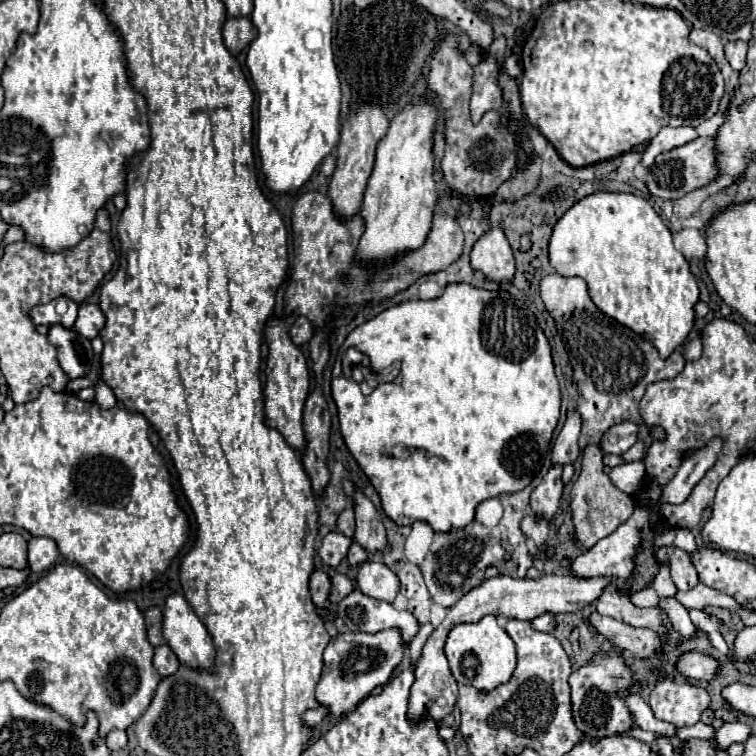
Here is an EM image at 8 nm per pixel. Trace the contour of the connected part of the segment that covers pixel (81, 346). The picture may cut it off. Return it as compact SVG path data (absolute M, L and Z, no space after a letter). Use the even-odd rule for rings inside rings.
M56 323L48 327L48 341L56 347L60 367L68 373L70 379L88 375L96 355L86 337L80 337L74 329L66 329L64 325Z

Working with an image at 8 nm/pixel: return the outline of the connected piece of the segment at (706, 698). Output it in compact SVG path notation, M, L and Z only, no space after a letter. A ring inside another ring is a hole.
M662 675L650 693L648 705L658 719L668 721L674 727L684 727L700 721L700 715L710 707L710 695L702 687Z

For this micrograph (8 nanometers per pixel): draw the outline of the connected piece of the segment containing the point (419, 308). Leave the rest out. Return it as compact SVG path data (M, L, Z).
M448 283L438 299L430 299L430 301L414 299L414 301L404 301L384 309L374 319L358 325L346 337L344 347L356 347L362 353L366 353L370 357L370 365L374 371L382 371L384 367L388 367L388 363L394 363L394 361L400 361L402 365L402 381L398 385L378 385L366 397L362 395L360 389L356 389L356 383L350 383L350 379L344 379L340 373L332 377L334 401L338 407L340 431L346 441L346 447L352 453L352 457L358 461L362 471L368 475L372 485L376 487L382 499L382 509L398 525L412 525L414 521L426 521L432 525L434 531L450 531L450 527L466 527L472 521L478 503L490 497L498 497L502 493L516 493L524 489L540 471L542 457L550 445L552 433L560 419L560 385L554 375L550 343L540 323L536 321L534 313L508 291L502 291L502 289L488 291L488 289L474 287L470 283Z

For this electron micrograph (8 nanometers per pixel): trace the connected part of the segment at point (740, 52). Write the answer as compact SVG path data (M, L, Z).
M730 41L724 45L724 51L726 51L726 59L728 63L732 65L734 71L740 71L744 67L744 61L746 61L746 49L748 45L744 41Z

